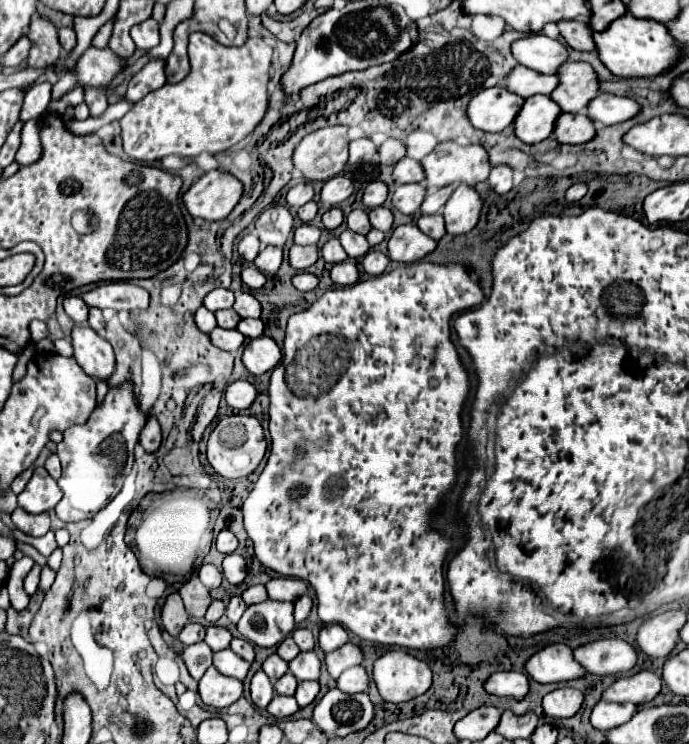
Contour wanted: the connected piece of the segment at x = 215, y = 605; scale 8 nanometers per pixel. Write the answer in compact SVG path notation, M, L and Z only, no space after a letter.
M214 599L214 601L210 603L210 607L208 607L204 619L206 619L208 623L216 623L216 621L224 615L224 609L226 609L226 603L220 601L220 599Z

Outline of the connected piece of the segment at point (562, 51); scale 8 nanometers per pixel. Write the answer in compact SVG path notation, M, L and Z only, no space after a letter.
M532 33L530 37L514 41L510 51L520 65L544 75L554 75L556 67L568 61L566 45L542 33Z

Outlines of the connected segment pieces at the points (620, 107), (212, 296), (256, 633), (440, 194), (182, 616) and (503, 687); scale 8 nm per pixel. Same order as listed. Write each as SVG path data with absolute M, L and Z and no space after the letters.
M598 93L588 103L586 109L588 109L588 117L592 119L596 127L606 127L606 125L614 125L614 123L630 119L632 115L638 113L640 105L630 97Z
M212 289L204 297L204 307L208 311L218 311L218 309L230 309L234 303L234 293L230 289Z
M266 599L262 603L248 605L236 627L246 641L260 647L274 647L294 629L292 609L294 603Z
M452 185L442 187L442 189L436 189L436 191L430 191L430 193L426 195L422 207L420 207L422 215L434 215L434 213L438 213L438 211L444 207L444 203L448 201L448 197L452 195L452 191L454 191Z
M172 593L166 597L164 605L162 605L162 611L160 611L160 619L162 619L162 625L164 629L170 633L170 635L178 635L182 631L182 627L188 623L188 613L184 609L184 603L180 599L178 593Z
M500 671L500 673L492 673L486 683L484 689L492 695L498 697L516 697L522 699L524 693L528 693L528 677L524 673L514 673L514 671Z

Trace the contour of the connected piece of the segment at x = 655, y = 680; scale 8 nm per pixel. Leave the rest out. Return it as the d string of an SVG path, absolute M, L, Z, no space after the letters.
M640 671L632 677L620 677L616 679L604 693L602 699L604 701L612 701L612 703L634 703L634 705L642 705L652 701L658 693L660 693L662 681L656 673L652 671Z

